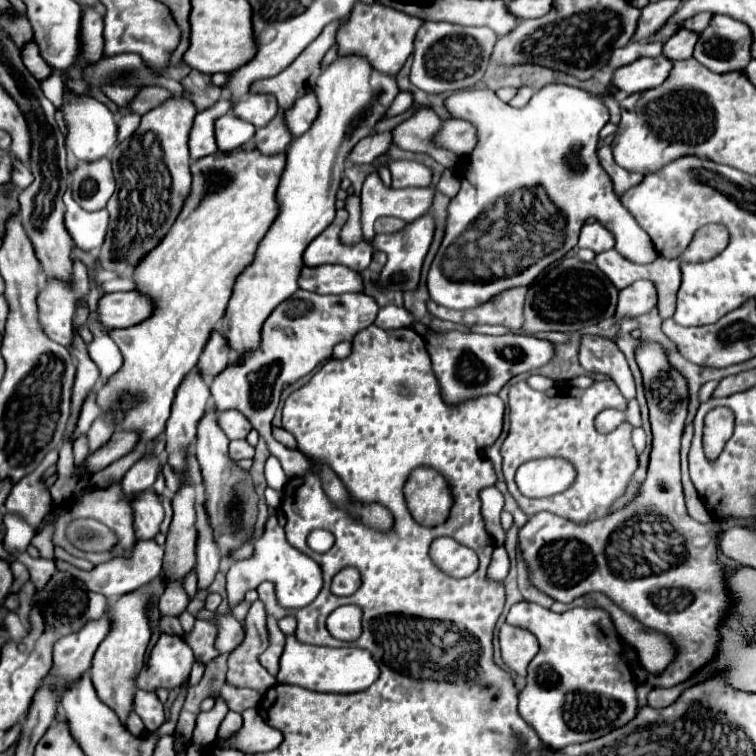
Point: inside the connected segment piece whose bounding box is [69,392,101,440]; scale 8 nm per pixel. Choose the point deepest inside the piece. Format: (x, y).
(89, 411)

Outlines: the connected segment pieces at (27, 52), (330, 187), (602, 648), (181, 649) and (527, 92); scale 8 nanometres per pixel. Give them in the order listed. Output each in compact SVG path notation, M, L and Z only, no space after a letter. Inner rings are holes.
M29 42L29 44L25 46L25 50L23 50L23 64L27 66L27 70L29 70L39 82L43 82L45 78L49 78L49 76L53 74L51 68L47 66L47 62L41 58L39 48L35 46L35 42Z
M343 56L331 62L317 78L315 94L321 106L319 118L311 130L295 138L287 150L287 166L277 190L279 218L273 222L271 230L259 244L255 262L239 276L219 326L219 334L235 352L231 362L259 350L263 322L283 300L297 292L297 278L303 268L305 248L335 218L335 194L345 172L347 156L355 142L375 132L375 124L383 118L399 94L399 86L395 76L375 70L367 58Z
M517 602L507 614L509 624L531 630L539 640L539 654L529 664L527 686L519 694L519 714L531 724L537 736L553 750L561 750L571 744L589 742L609 734L635 718L637 704L637 682L629 662L623 658L623 642L611 616L603 608L571 608L563 614L555 614L547 608L529 602Z
M161 634L149 652L145 670L137 678L137 686L151 692L157 688L179 688L187 680L193 660L193 650L179 636Z
M523 86L523 88L519 88L519 94L509 102L511 106L515 106L515 108L523 108L529 100L531 100L531 96L535 94L535 90L533 88L529 88L529 86Z

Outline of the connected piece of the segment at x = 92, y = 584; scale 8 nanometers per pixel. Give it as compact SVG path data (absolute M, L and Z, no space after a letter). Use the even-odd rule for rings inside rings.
M137 540L131 558L113 558L113 560L109 560L105 564L95 566L91 572L79 570L71 566L71 564L55 557L53 561L58 570L69 572L72 576L75 576L75 579L81 580L87 586L87 590L97 592L97 594L103 594L107 600L115 602L119 596L129 594L129 592L135 592L135 590L139 590L141 586L149 584L151 580L155 580L159 576L161 564L163 564L163 548L157 546L155 540L151 540L151 542L139 542Z

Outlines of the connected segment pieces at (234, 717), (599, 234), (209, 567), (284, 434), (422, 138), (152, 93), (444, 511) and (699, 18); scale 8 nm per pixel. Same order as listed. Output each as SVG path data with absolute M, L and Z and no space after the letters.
M229 710L221 724L219 724L217 738L227 738L227 736L231 736L233 732L237 732L241 726L243 726L242 715L240 713Z
M599 222L585 224L583 230L581 230L581 236L579 236L579 246L581 248L591 248L593 252L599 254L607 248L613 248L613 236Z
M197 502L197 590L207 590L219 570L219 548L211 542L211 526L207 526L207 514L203 514L203 502Z
M275 428L275 430L273 430L273 436L275 436L275 440L277 440L277 442L281 442L283 446L287 446L287 448L291 448L291 450L295 450L295 448L297 448L295 438L293 438L287 430L283 430L283 428Z
M421 108L421 110L417 110L417 114L413 118L407 119L397 128L393 128L395 144L409 152L427 154L435 162L443 164L445 168L453 168L457 162L457 156L449 150L437 148L435 140L433 140L433 136L439 134L435 130L439 130L441 124L443 124L443 120L431 108Z
M147 86L147 88L141 90L141 94L135 96L135 100L131 102L131 110L137 112L137 114L145 114L145 112L161 106L169 98L171 98L171 92L167 88Z
M429 466L415 468L405 482L403 494L407 496L407 508L413 520L421 526L429 528L447 520L453 494L437 470Z
M711 12L695 14L693 18L689 18L689 20L683 24L683 28L687 28L687 30L695 30L695 32L703 32L703 30L709 26L711 18L713 18L713 14L711 14Z

